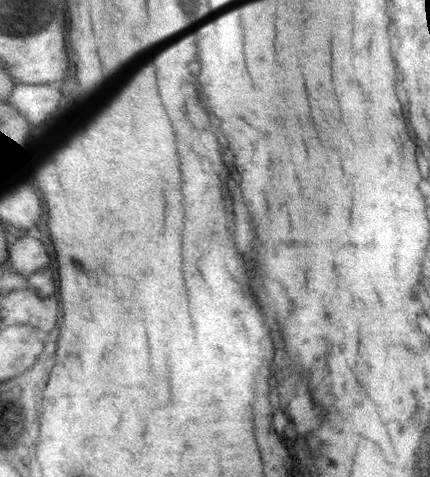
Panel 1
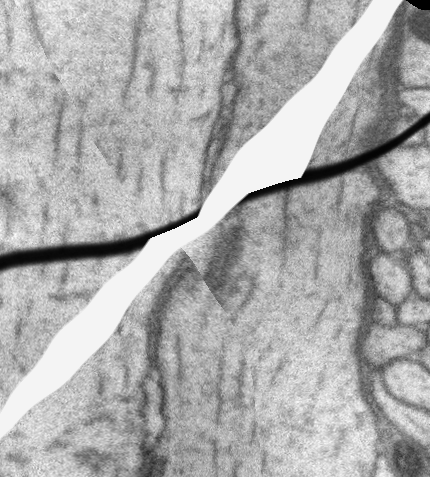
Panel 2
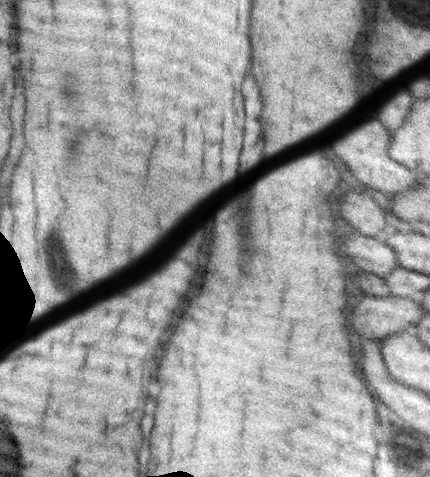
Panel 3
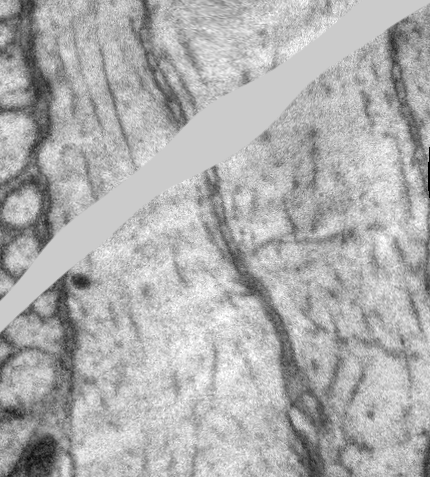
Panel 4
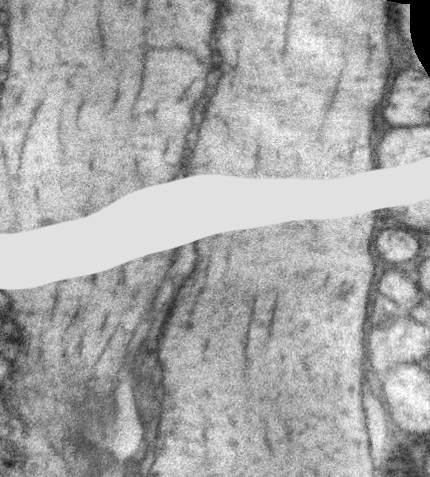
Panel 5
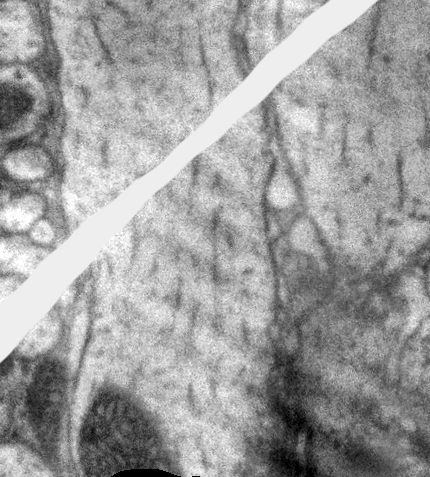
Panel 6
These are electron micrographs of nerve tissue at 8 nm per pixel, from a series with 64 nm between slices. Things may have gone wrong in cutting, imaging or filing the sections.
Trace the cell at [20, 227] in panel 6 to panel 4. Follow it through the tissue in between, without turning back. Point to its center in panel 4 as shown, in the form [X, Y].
[24, 255]

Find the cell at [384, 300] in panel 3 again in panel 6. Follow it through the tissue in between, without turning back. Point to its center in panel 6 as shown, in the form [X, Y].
[14, 254]

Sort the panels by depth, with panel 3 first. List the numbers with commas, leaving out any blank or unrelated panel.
3, 2, 4, 1, 5, 6

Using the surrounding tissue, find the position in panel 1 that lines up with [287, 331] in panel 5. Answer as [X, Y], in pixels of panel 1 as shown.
[126, 310]

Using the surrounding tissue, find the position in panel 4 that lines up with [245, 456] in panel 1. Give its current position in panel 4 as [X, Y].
[267, 450]

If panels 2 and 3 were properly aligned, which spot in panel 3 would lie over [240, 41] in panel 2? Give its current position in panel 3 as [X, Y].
[251, 55]

